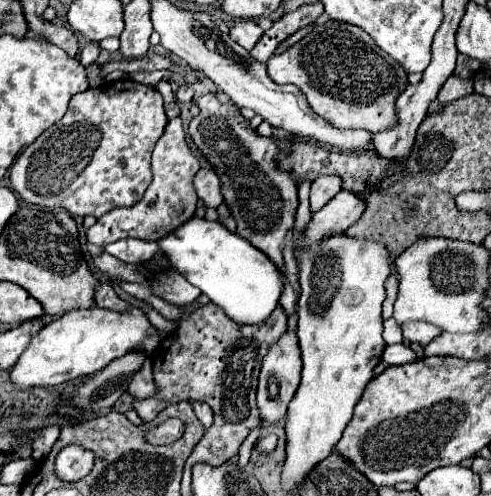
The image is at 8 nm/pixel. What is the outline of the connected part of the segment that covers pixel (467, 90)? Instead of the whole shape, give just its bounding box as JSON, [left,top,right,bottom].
[437,75,474,104]

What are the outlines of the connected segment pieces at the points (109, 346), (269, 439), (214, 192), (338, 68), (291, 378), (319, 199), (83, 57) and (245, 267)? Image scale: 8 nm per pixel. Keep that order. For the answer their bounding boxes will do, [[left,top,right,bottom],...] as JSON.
[[9,307,159,389],[253,433,277,455],[195,169,223,209],[267,21,407,131],[257,331,301,423],[309,175,341,213],[79,43,99,67],[157,217,283,325]]

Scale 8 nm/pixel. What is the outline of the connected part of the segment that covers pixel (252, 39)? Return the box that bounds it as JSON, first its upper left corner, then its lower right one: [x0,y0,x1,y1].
[231,21,263,51]

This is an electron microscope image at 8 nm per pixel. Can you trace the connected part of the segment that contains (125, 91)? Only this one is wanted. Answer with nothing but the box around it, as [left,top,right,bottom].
[11,79,167,217]

